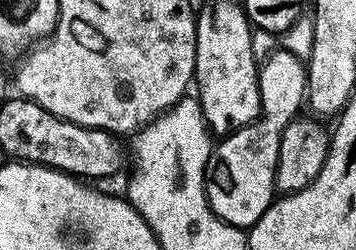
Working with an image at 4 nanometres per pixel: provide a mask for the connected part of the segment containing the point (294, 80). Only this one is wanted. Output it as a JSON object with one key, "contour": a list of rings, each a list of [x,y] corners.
{"contour":[[[280,48],[271,51],[259,65],[258,81],[262,100],[262,113],[253,123],[246,127],[238,128],[234,133],[229,133],[219,145],[211,149],[206,167],[205,192],[211,210],[224,222],[237,228],[248,230],[263,216],[264,210],[273,203],[276,196],[275,170],[279,161],[280,138],[284,126],[288,124],[301,111],[301,104],[305,103],[307,67],[303,59],[293,54],[291,49]]]}

